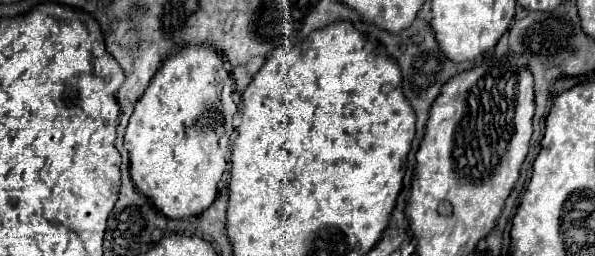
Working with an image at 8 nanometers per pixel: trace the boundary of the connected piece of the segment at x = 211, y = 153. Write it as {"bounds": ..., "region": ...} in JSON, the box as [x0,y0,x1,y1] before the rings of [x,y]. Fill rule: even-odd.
{"bounds":[125,44,235,218],"region":[[[189,44],[175,56],[169,56],[153,76],[149,88],[135,104],[135,112],[127,124],[125,148],[131,162],[131,180],[149,196],[167,218],[189,218],[201,214],[217,198],[217,186],[227,162],[227,140],[233,134],[235,82],[225,70],[223,54],[211,44]]]}

